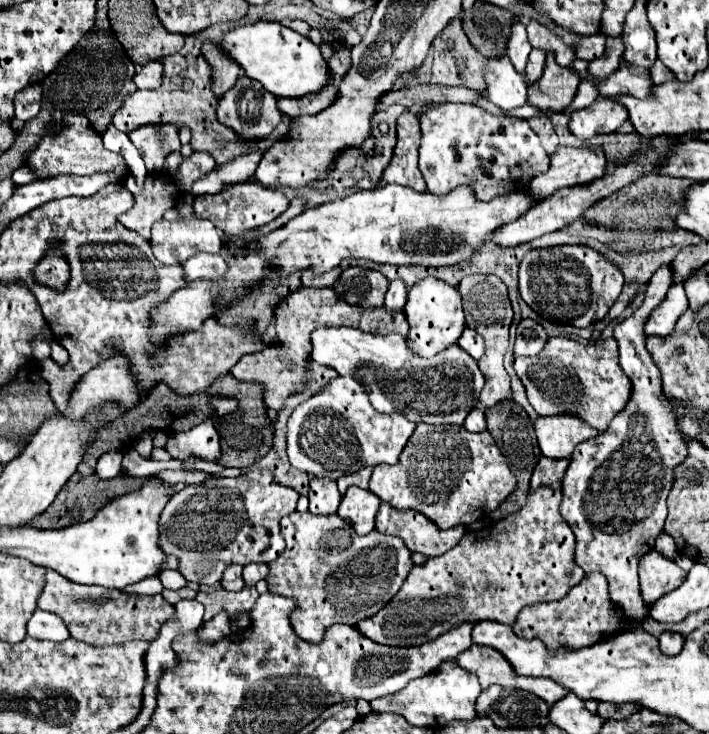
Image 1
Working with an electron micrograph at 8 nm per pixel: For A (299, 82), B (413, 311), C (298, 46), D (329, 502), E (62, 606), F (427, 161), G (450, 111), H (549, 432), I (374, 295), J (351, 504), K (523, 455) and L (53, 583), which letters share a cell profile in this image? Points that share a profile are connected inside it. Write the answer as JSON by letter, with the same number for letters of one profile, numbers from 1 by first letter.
{"A":1,"B":2,"C":1,"D":3,"E":4,"F":5,"G":5,"H":6,"I":7,"J":8,"K":9,"L":4}

